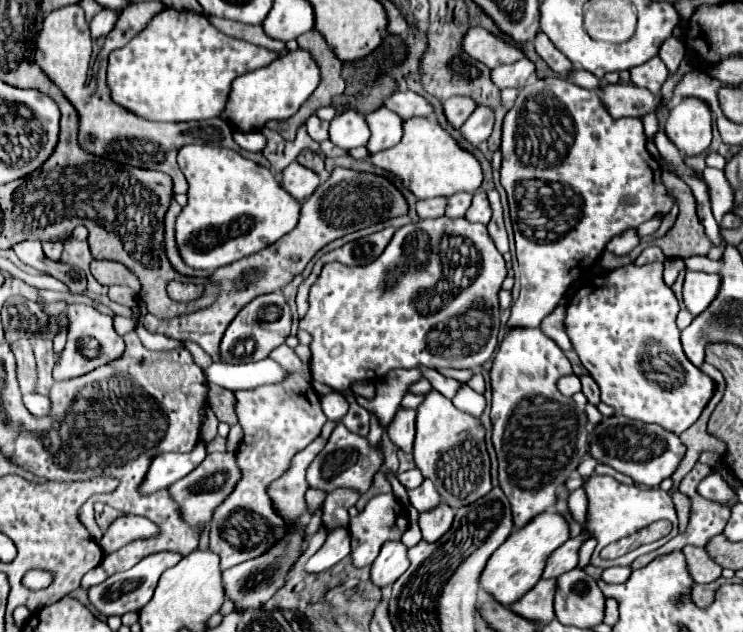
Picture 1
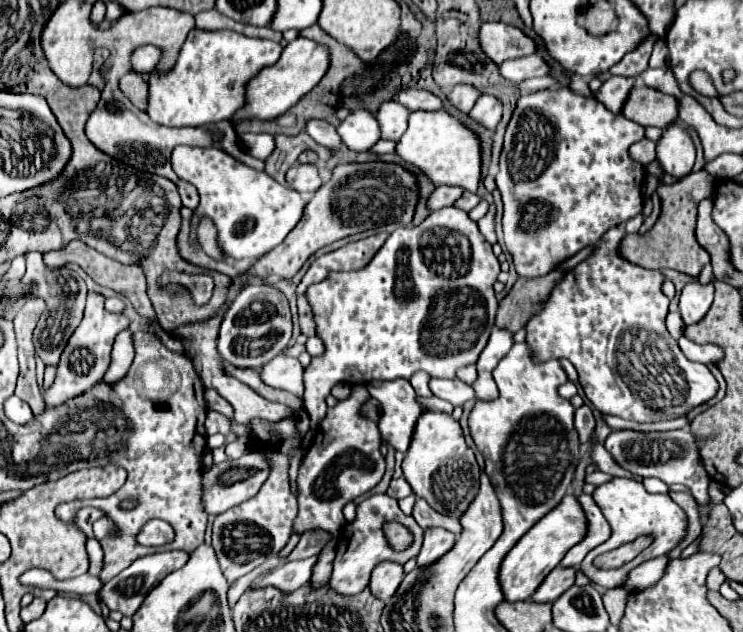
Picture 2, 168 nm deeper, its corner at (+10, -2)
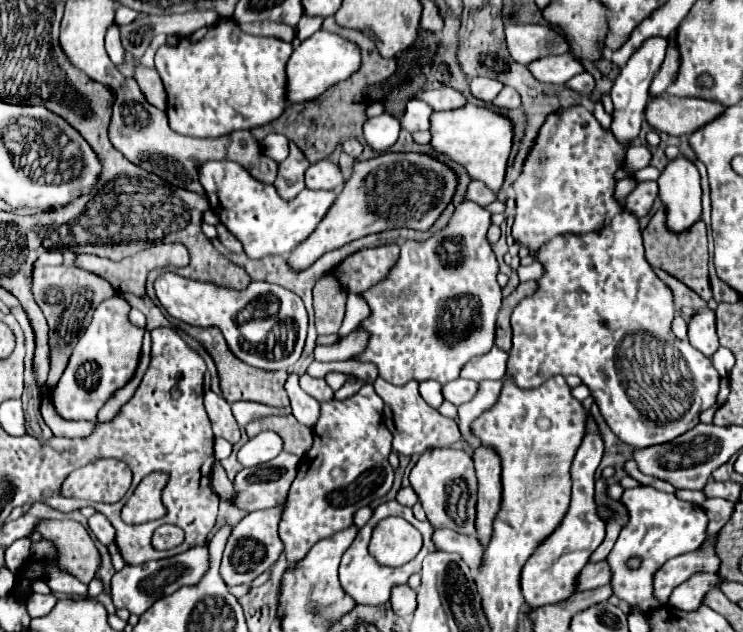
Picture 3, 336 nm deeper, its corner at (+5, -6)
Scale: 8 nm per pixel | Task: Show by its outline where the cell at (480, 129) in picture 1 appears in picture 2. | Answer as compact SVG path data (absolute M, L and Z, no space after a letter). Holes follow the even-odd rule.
M480 96L478 102L474 104L474 108L468 114L474 122L478 122L480 126L494 130L502 118L502 104L500 100L494 100L494 96Z

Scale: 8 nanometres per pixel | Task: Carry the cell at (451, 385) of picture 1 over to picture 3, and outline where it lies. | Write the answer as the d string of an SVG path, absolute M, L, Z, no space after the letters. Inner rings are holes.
M457 378L457 380L443 386L443 396L445 396L445 400L453 402L455 406L461 406L463 402L469 402L477 394L477 390L479 390L477 382Z

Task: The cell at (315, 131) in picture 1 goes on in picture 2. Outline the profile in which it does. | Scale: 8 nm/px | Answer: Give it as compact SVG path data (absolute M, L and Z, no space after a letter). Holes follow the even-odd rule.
M308 120L306 132L322 146L336 150L340 146L340 136L336 134L336 128L324 120Z

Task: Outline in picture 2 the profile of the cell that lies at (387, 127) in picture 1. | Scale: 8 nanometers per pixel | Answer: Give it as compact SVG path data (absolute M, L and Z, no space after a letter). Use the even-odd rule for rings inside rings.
M384 102L380 106L380 110L376 112L376 120L380 124L380 138L382 140L400 140L400 136L404 134L406 128L406 120L408 120L408 110L400 104L394 102Z

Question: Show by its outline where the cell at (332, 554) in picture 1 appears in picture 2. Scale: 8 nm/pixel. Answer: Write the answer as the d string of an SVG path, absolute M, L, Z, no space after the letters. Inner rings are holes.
M320 554L316 556L310 556L308 560L294 560L294 562L288 562L284 564L282 568L274 570L272 574L268 574L264 580L258 582L258 586L276 586L284 592L294 592L298 590L300 586L304 586L310 578L312 578L312 568L316 566L316 560L318 560Z

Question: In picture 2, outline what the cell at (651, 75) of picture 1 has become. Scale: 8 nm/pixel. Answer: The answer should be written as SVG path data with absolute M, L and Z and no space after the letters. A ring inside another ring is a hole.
M652 34L648 40L644 40L644 44L640 44L640 48L636 48L636 52L630 52L630 56L624 56L624 60L620 60L620 64L616 64L610 72L616 76L638 78L648 68L654 42L656 42L656 36Z

